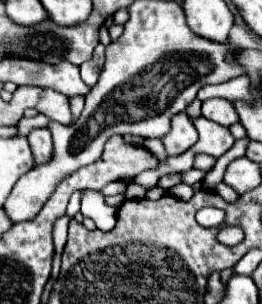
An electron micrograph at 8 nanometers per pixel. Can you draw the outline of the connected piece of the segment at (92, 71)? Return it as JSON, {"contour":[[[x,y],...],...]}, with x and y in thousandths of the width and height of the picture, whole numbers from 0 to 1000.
{"contour":[[[370,145],[363,171],[355,171],[355,191],[324,211],[309,211],[309,263],[332,276],[332,283],[363,283],[385,230],[393,230],[393,211],[401,211],[401,151],[393,145]]]}

